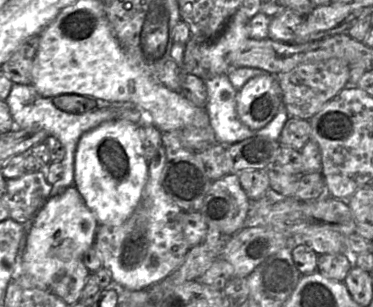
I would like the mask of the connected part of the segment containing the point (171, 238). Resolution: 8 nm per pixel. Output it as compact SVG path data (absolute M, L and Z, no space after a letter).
M159 146L149 162L148 179L142 198L132 215L121 225L99 224L94 246L102 259L114 285L125 290L147 288L169 275L183 261L190 249L184 236L185 211L166 194L162 186L162 173L166 164L164 146Z

